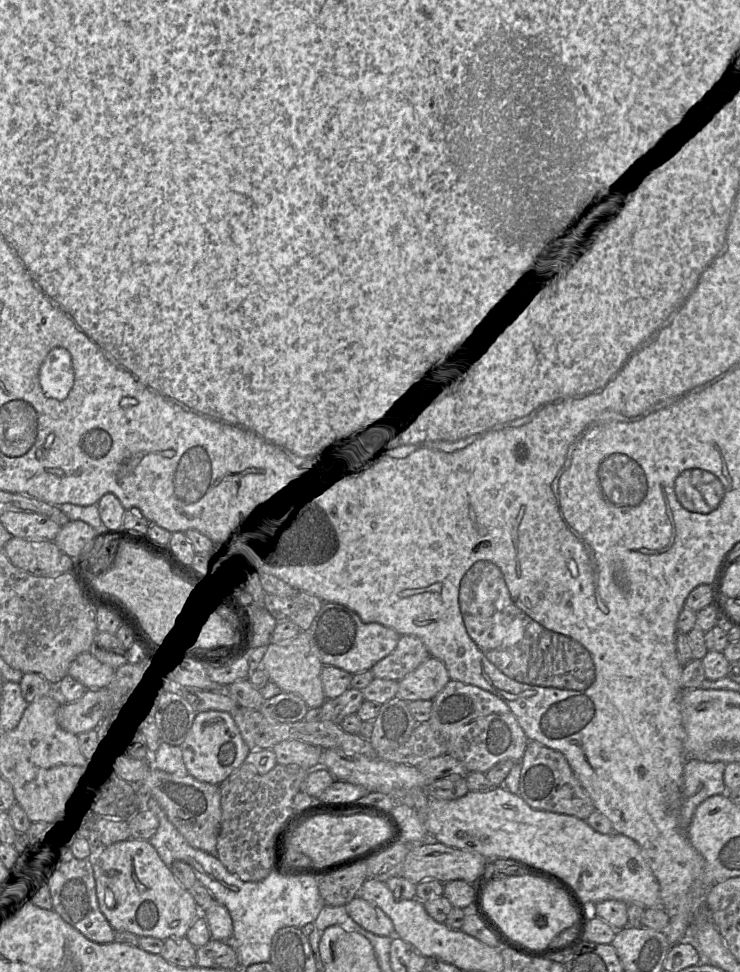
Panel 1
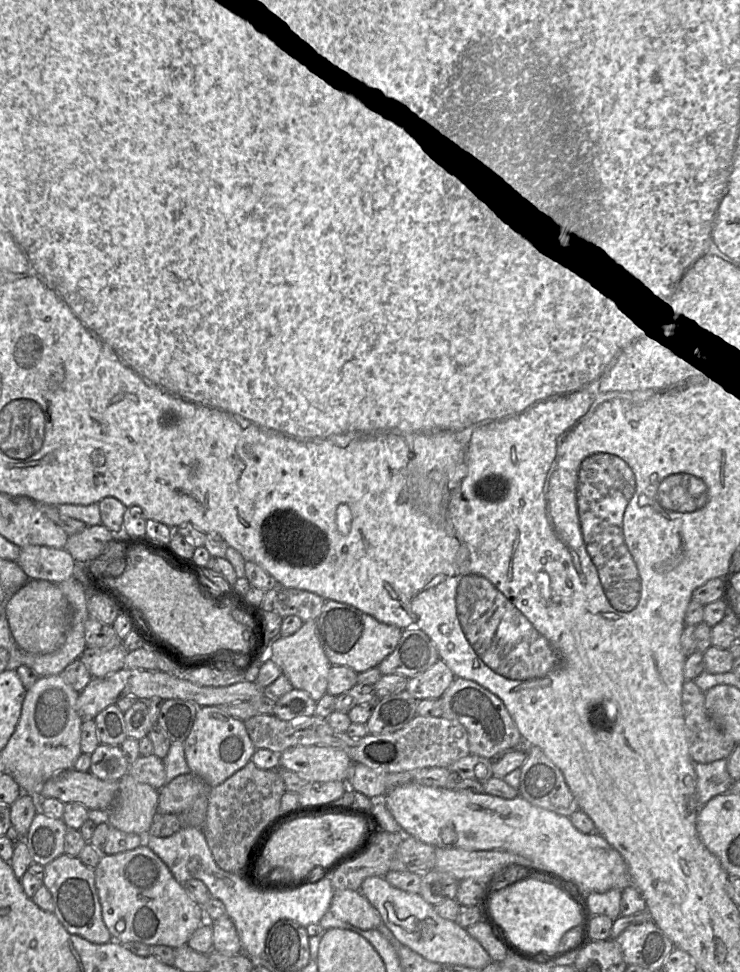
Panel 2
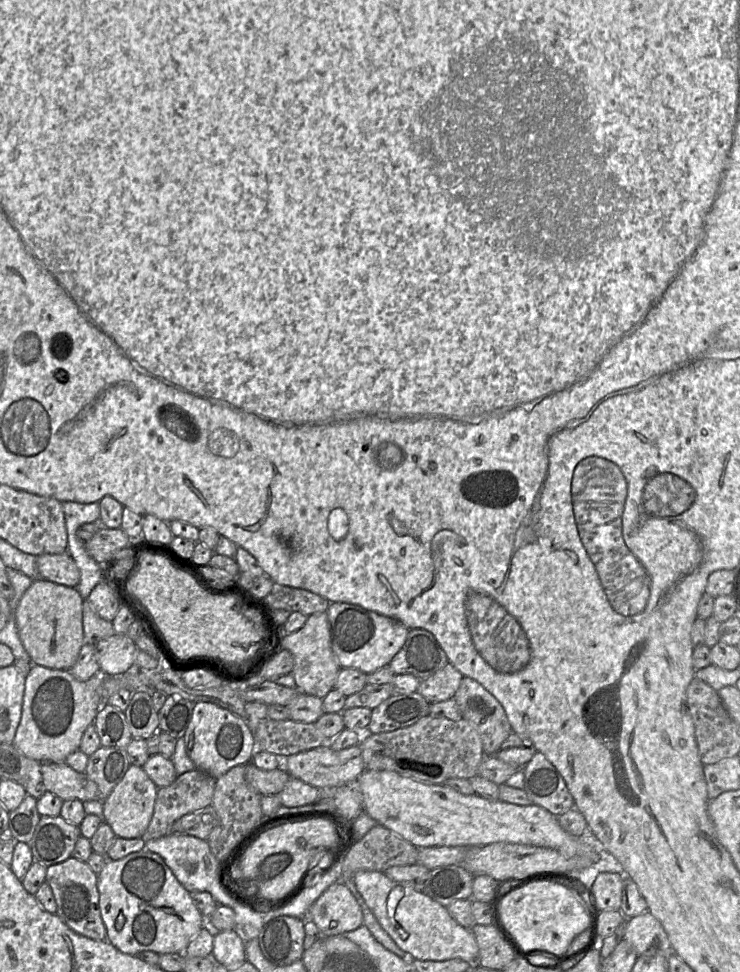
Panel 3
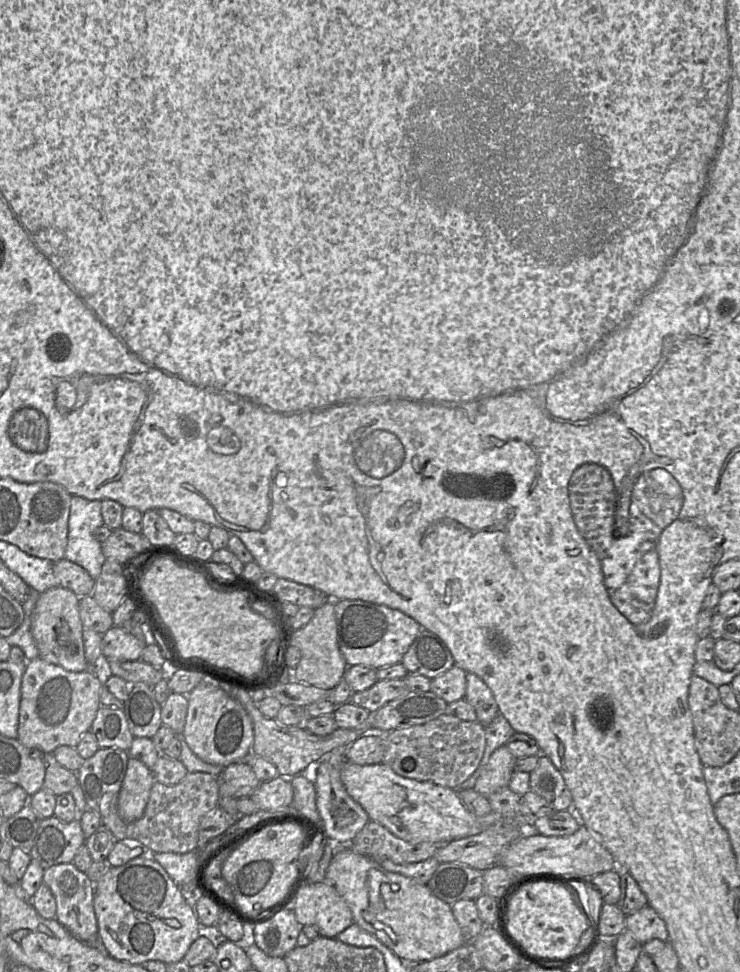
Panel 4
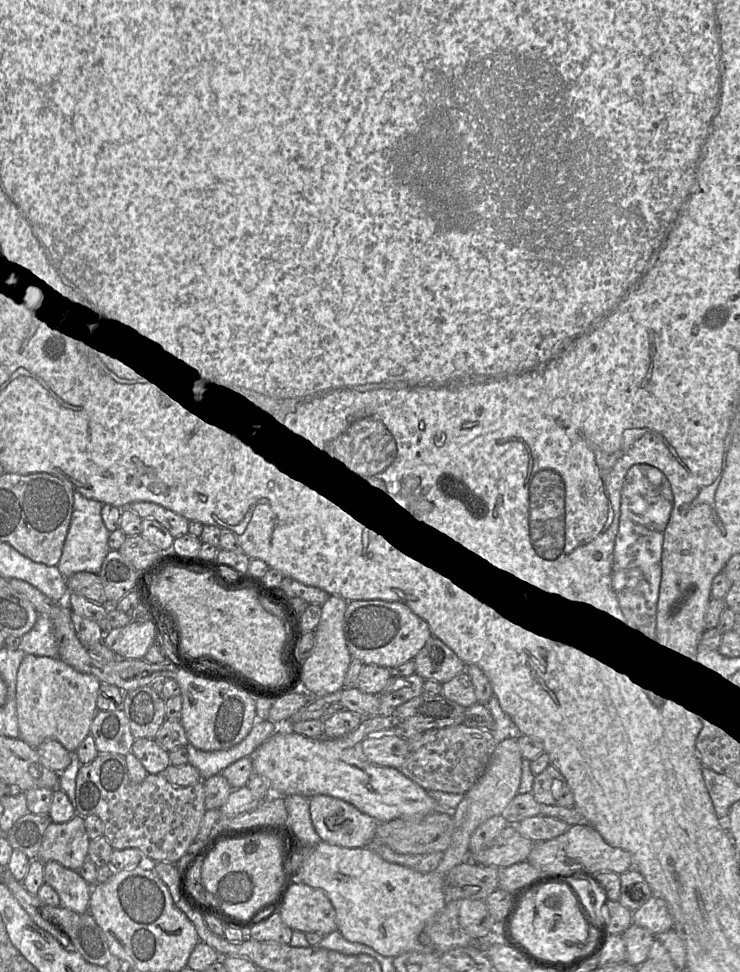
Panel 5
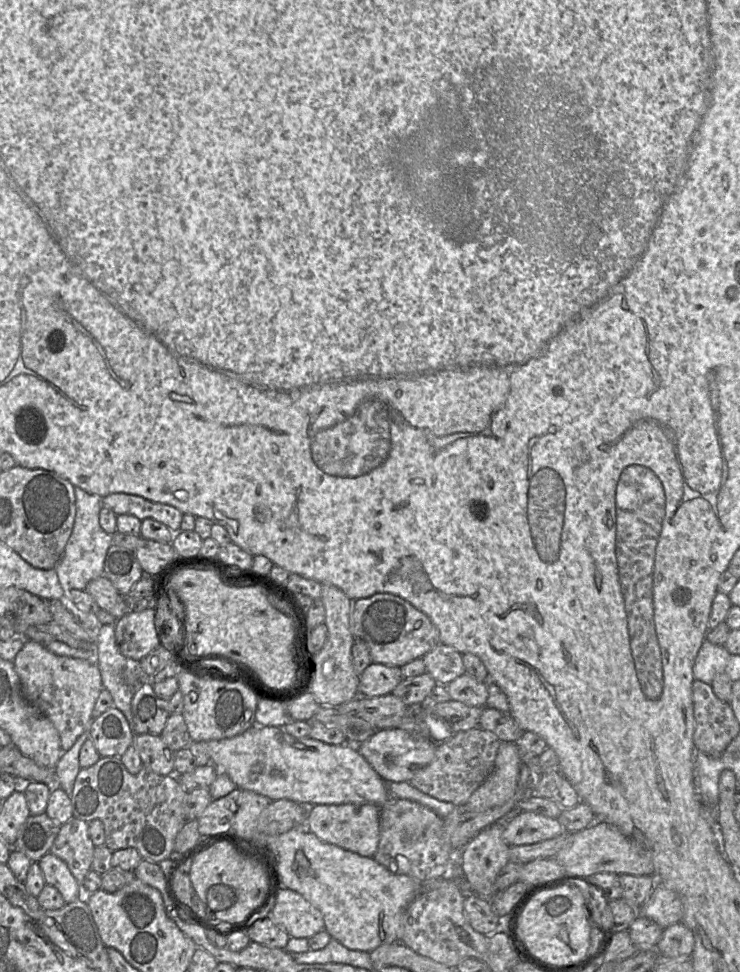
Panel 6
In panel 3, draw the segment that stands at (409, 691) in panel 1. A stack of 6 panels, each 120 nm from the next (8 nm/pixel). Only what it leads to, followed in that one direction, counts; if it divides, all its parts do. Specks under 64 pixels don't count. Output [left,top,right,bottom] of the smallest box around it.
[416,662,463,703]

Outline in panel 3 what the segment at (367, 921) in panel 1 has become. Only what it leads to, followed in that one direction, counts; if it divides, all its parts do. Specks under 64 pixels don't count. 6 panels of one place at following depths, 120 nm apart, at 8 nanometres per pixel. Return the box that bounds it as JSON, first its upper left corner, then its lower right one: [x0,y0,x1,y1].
[308,881,363,937]

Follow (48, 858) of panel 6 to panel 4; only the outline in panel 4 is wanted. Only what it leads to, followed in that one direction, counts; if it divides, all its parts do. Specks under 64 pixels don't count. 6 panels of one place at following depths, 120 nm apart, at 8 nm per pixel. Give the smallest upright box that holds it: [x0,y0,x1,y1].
[43,862,98,941]

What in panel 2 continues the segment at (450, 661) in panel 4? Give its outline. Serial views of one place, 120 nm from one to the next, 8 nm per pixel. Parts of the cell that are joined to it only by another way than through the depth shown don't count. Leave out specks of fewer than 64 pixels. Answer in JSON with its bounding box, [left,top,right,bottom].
[377,629,439,678]

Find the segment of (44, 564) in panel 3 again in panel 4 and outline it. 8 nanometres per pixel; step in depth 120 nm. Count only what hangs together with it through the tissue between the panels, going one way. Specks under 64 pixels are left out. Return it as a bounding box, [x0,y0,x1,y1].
[53,558,96,597]

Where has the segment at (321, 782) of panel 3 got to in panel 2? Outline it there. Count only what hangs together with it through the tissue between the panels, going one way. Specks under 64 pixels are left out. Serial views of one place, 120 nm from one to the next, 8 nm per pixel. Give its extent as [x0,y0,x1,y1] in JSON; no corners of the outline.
[280,745,351,782]

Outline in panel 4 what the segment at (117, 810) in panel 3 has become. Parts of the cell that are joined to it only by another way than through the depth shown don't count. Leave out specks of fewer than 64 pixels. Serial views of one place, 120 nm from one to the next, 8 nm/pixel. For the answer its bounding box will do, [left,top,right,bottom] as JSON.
[117,757,154,822]

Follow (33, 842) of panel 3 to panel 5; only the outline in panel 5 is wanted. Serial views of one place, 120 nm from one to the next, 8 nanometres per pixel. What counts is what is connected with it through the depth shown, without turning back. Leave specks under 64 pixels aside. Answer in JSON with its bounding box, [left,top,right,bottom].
[37,814,89,870]

